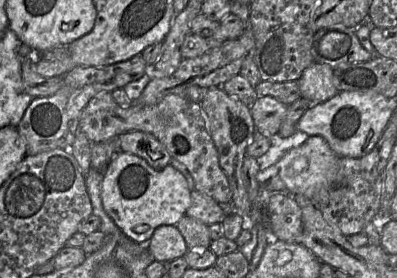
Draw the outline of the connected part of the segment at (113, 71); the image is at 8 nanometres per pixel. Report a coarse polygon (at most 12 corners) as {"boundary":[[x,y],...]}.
{"boundary":[[141,55],[78,66],[33,98],[18,132],[26,155],[69,149],[89,100],[140,79]]}

